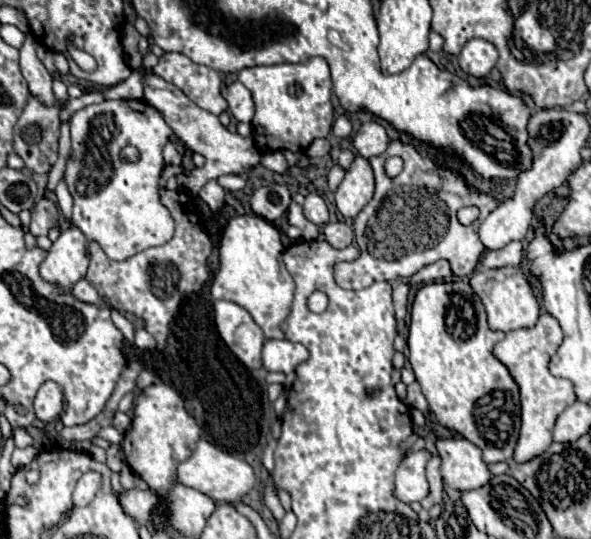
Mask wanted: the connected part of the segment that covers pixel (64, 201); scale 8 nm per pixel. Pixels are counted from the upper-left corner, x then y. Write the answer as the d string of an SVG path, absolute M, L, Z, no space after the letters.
M60 182L58 186L56 186L56 202L58 202L58 206L60 206L60 210L62 210L62 216L66 218L66 220L70 220L70 208L72 208L72 196L70 196L70 192L68 192L68 188L66 188L66 184L64 182Z

